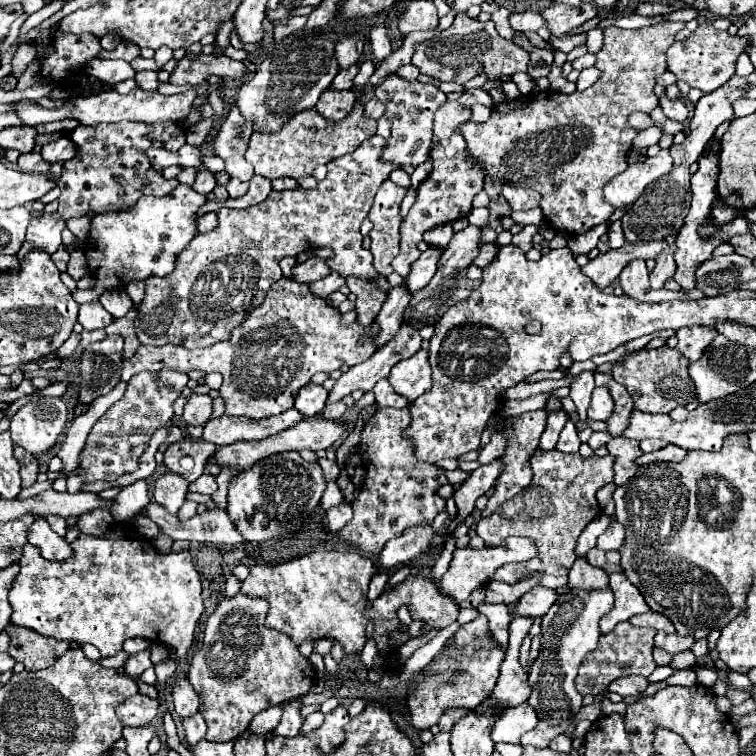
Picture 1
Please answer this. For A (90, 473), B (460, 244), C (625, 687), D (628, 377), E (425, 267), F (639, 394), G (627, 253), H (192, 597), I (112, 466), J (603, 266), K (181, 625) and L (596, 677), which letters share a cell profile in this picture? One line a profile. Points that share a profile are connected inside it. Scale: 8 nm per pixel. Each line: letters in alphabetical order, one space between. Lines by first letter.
A I
B
C
D F
E
G J
H K
L

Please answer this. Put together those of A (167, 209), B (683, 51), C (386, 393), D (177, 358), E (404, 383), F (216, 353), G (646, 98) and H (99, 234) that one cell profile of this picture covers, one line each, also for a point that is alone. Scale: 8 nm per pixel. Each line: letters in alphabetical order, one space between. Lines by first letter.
A H
B
C
D F
E
G

